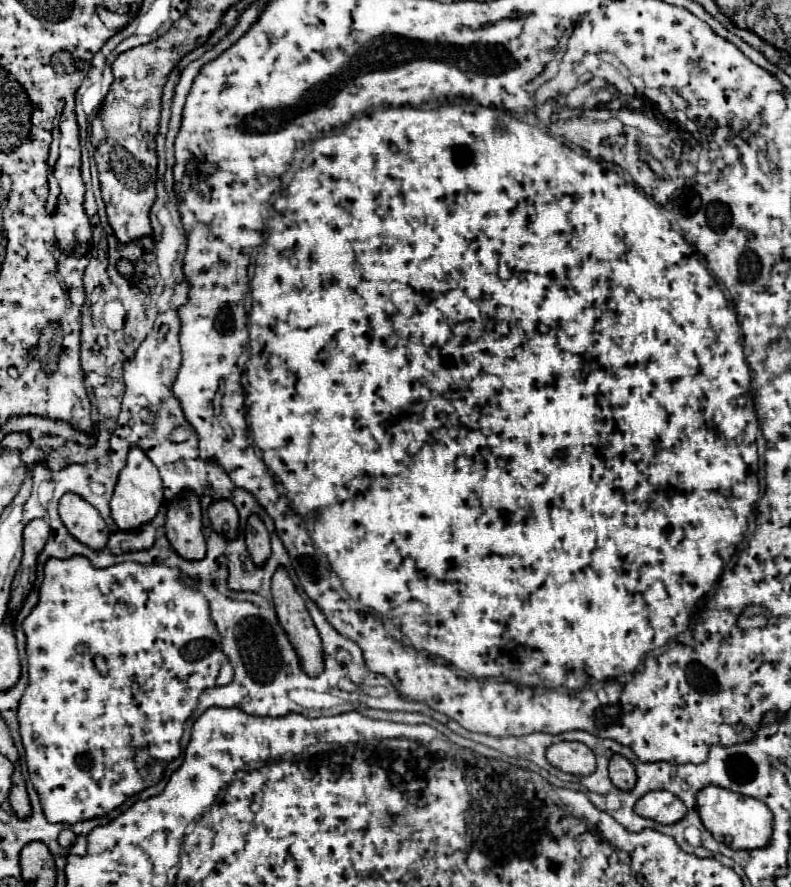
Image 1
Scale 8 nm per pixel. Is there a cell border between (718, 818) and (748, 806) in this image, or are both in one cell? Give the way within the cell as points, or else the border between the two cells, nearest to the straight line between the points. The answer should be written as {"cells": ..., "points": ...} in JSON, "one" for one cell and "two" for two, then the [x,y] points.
{"cells":"one","points":[[731,819]]}

